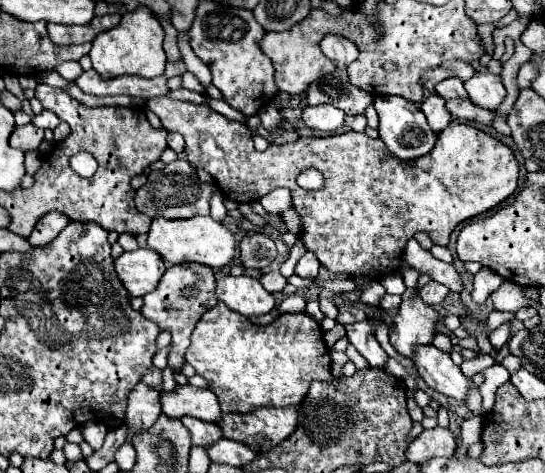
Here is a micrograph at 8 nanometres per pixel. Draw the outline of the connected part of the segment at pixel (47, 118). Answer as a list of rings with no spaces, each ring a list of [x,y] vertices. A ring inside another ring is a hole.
[[[42,111],[42,115],[36,115],[32,119],[32,123],[36,127],[42,127],[42,129],[56,129],[60,125],[60,119],[54,113],[50,113],[50,111]]]

